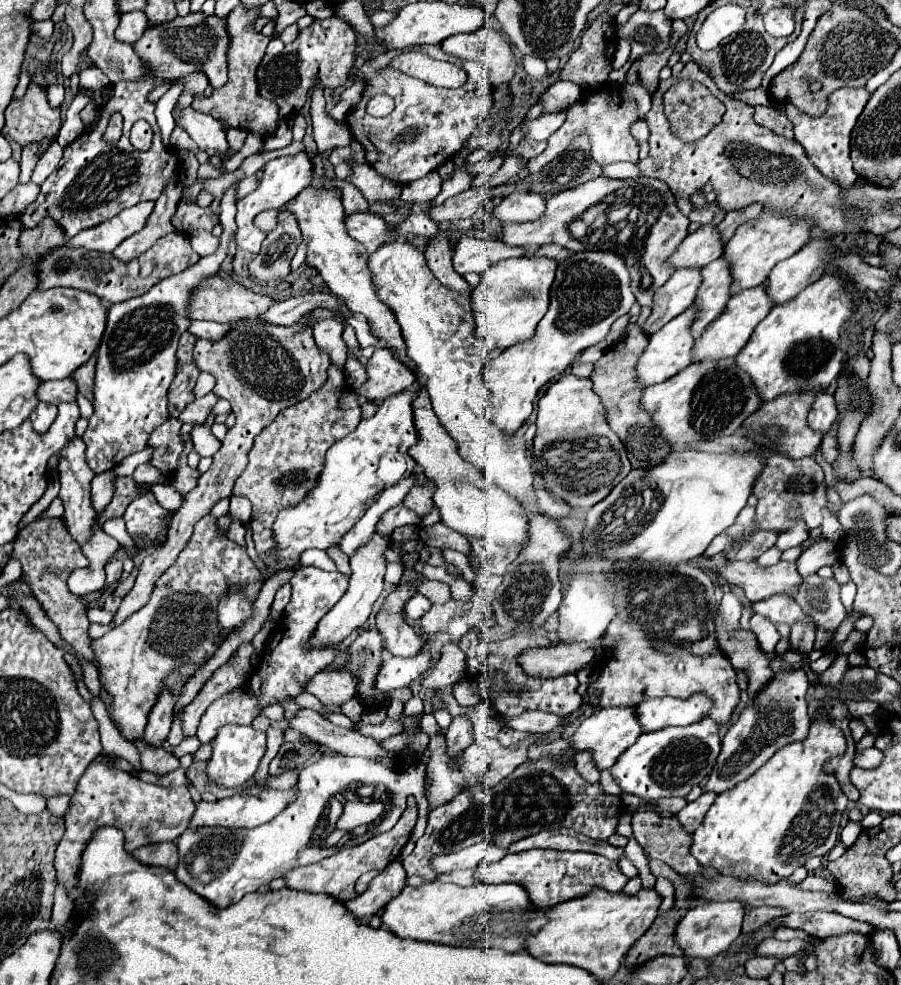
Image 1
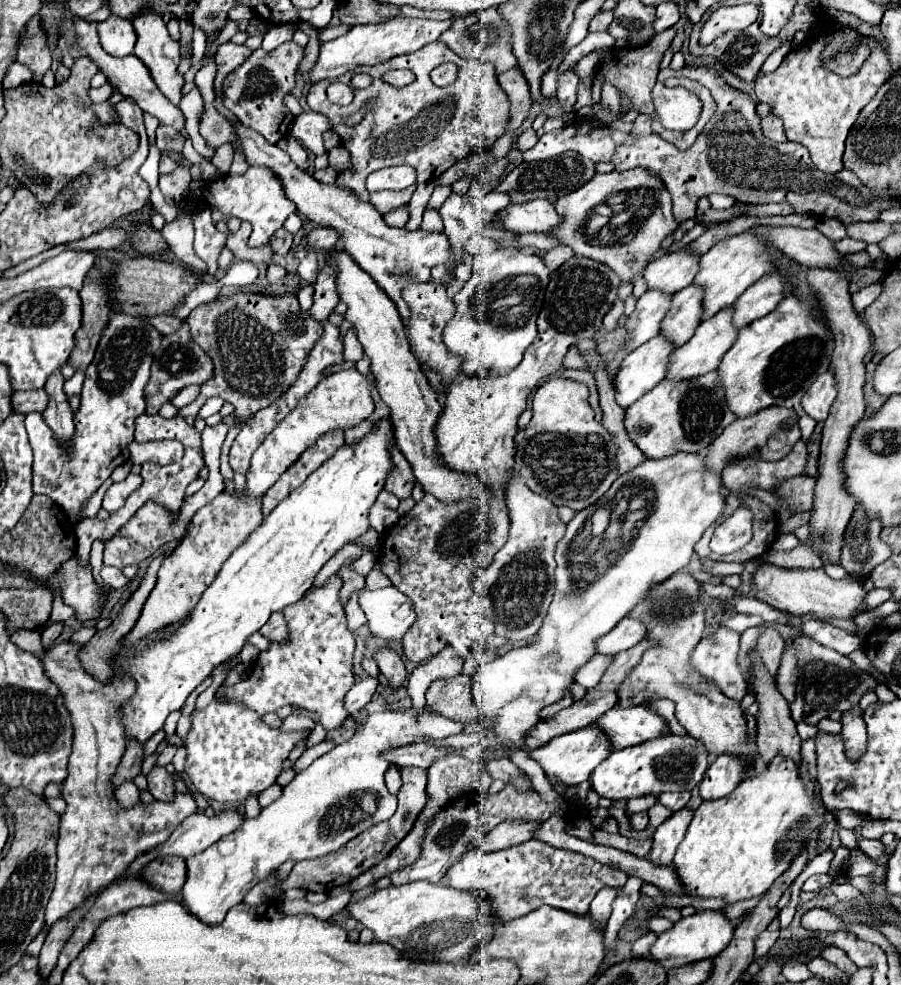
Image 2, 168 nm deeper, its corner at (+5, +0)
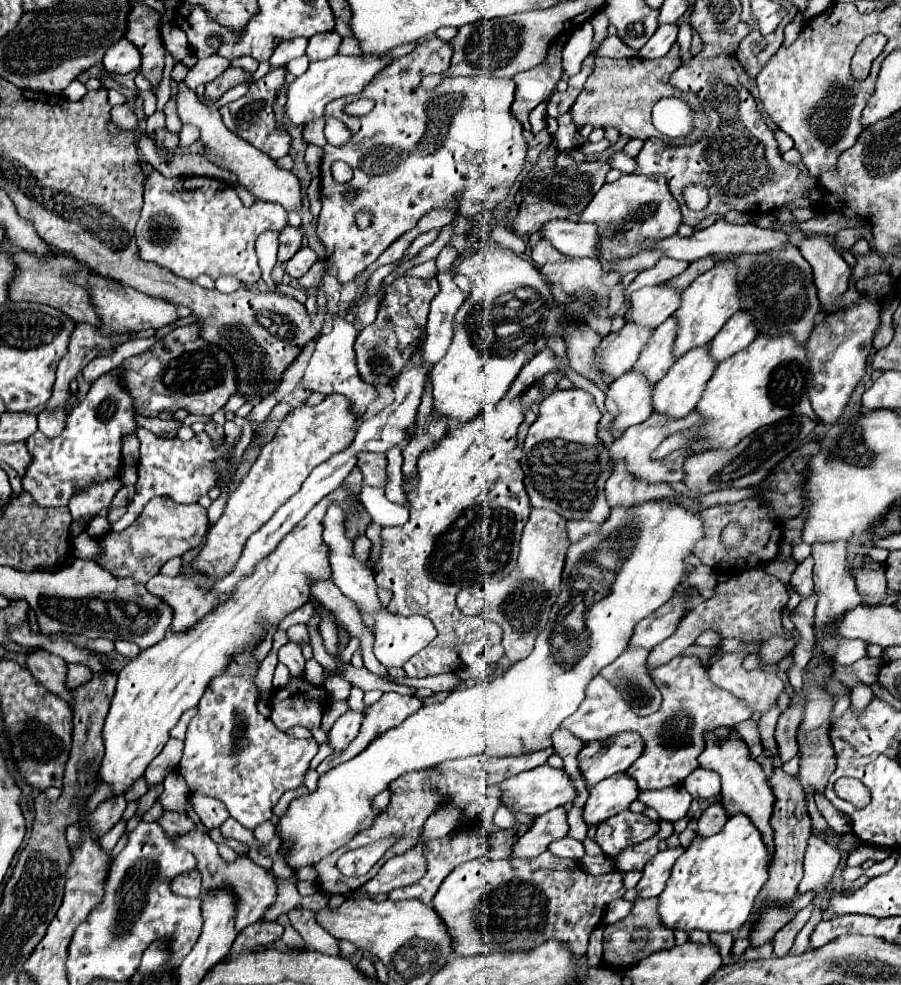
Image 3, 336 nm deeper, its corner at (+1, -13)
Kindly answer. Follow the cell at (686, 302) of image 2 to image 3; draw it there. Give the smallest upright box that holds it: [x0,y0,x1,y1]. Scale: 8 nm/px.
[633,318,677,384]

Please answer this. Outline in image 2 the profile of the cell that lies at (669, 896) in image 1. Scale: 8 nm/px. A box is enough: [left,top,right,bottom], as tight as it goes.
[632,931,658,958]

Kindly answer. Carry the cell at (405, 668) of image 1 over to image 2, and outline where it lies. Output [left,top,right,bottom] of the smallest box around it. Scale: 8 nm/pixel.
[345,675,379,715]

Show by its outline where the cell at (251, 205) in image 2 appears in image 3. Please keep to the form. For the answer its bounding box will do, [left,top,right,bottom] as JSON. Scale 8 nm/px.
[135,170,287,284]

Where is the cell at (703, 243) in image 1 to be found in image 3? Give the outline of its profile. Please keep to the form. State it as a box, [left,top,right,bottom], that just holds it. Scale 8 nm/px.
[629,286,681,328]

